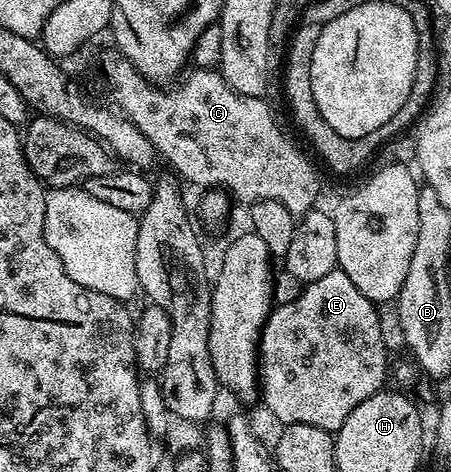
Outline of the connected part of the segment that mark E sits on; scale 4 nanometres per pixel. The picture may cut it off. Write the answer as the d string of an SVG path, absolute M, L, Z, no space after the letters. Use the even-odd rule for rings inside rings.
M335 270L331 274L323 274L323 278L318 280L308 281L294 301L278 304L272 309L266 319L266 324L261 328L259 337L259 396L262 401L265 399L266 410L278 420L278 425L319 426L335 434L341 429L343 422L347 422L347 414L351 414L351 410L355 410L359 402L367 402L371 394L380 392L386 387L385 375L388 372L390 375L391 364L389 368L389 356L385 353L385 336L381 333L381 320L377 317L377 312L379 312L378 305L368 300L355 286L355 282L351 282L351 278L347 278L347 274L340 270Z

